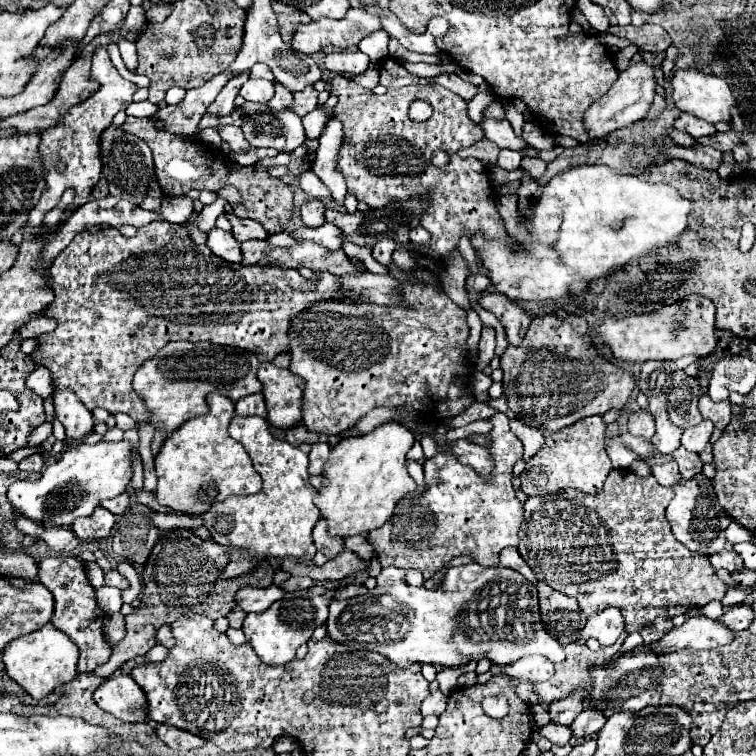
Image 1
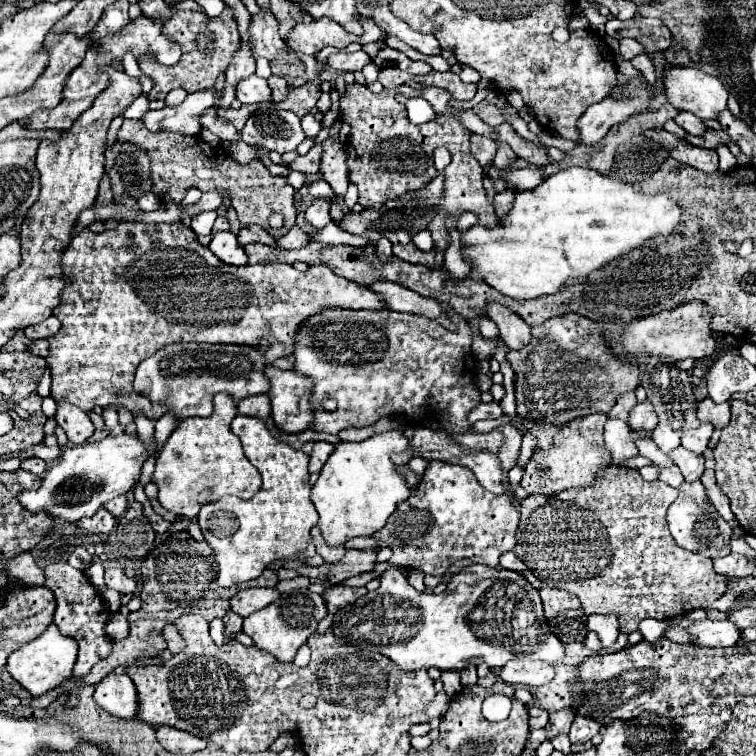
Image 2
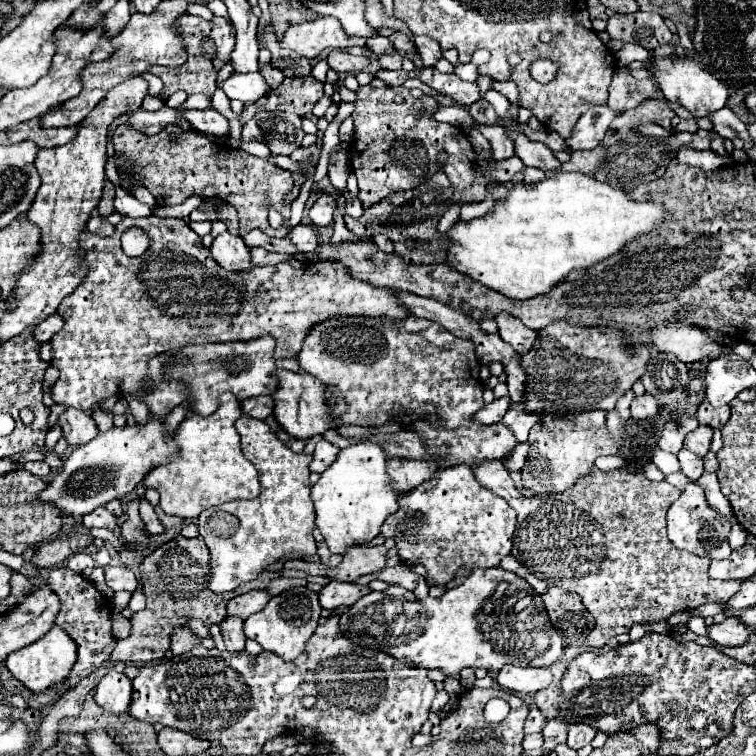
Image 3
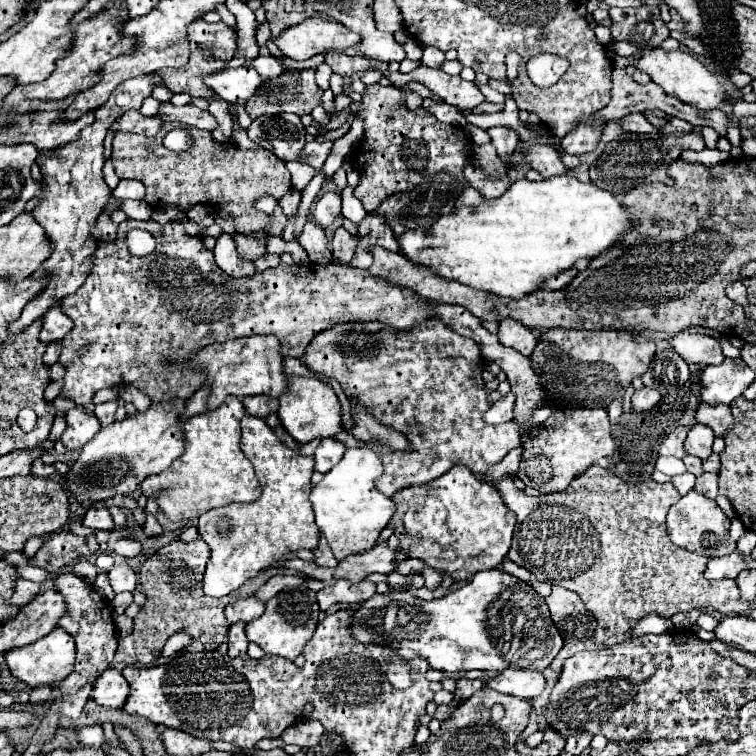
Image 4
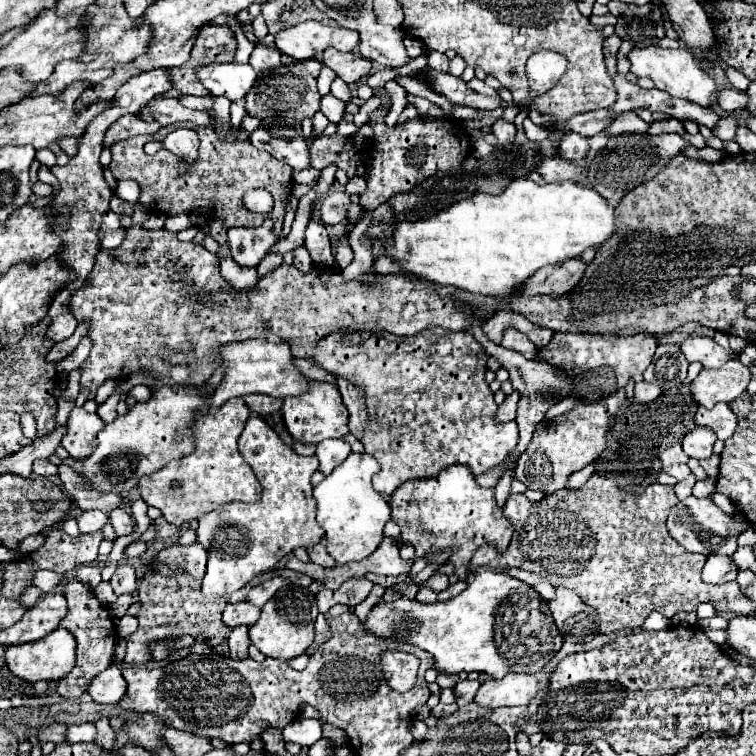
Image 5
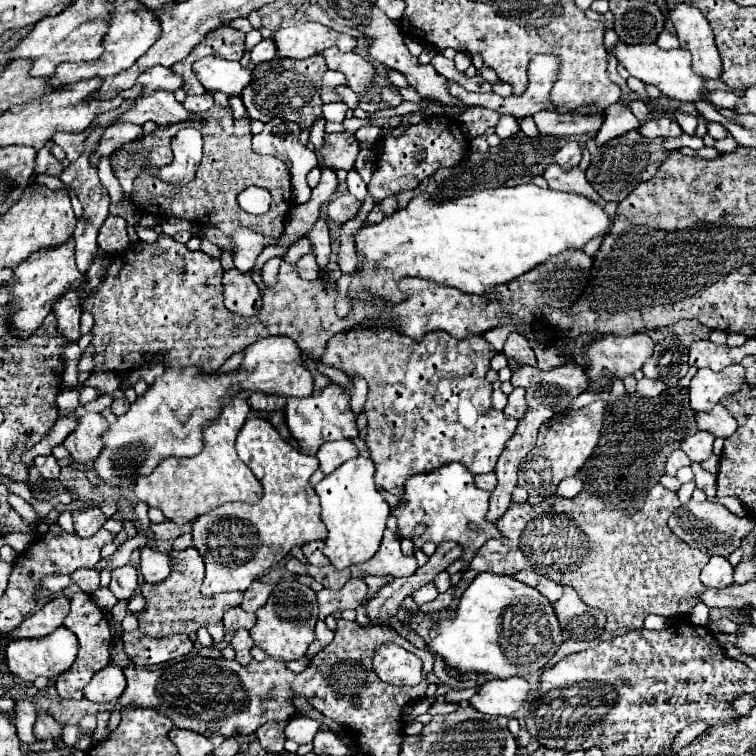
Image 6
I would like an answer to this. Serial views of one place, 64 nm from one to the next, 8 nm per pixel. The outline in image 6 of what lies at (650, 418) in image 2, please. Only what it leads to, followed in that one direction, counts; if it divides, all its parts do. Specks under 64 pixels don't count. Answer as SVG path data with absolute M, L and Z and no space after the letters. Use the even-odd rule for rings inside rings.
M642 378L638 382L638 394L640 396L646 396L646 398L652 398L652 396L658 396L662 390L666 388L666 384L662 380L652 380L652 378Z

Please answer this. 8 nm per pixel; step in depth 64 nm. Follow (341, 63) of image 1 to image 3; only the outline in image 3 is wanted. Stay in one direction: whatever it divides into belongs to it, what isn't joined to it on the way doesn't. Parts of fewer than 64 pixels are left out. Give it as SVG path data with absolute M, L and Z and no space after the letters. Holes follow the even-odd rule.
M330 52L326 58L328 66L336 72L344 72L344 74L356 74L360 70L364 70L370 64L370 58L366 56L354 56L354 54L346 54L346 52Z

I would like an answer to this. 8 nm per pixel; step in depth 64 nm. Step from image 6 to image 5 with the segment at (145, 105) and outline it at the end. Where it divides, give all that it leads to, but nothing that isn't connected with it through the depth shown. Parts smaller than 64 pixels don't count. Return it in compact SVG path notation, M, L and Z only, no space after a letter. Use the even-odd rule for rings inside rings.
M154 98L146 104L150 108L150 114L156 122L160 122L162 126L166 124L174 124L174 122L194 122L198 126L206 126L210 124L210 116L206 112L198 112L198 110L190 110L184 108L176 98Z

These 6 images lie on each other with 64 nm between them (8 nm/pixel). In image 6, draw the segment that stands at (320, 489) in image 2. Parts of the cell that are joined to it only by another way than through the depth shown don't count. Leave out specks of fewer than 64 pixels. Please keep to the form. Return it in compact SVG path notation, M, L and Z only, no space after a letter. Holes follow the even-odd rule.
M362 456L348 460L348 464L342 464L316 484L316 494L322 502L322 522L328 528L322 552L328 556L330 564L336 568L348 568L370 560L380 546L386 518L390 516L388 502L374 486L374 462Z

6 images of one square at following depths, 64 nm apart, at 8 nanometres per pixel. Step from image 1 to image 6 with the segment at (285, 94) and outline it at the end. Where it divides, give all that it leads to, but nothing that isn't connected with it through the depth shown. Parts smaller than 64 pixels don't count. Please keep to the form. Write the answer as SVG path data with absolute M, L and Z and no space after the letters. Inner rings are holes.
M262 40L260 44L254 46L252 50L252 64L258 64L258 62L264 62L264 60L272 60L276 58L278 52L274 48L274 42L272 40Z

